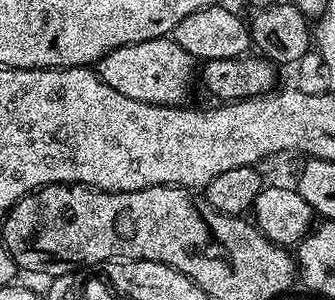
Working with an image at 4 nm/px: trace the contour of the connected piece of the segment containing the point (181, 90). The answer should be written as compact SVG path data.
M171 37L138 41L125 47L114 49L109 55L103 55L94 70L102 82L110 89L118 89L126 97L143 103L163 103L176 105L188 95L188 82L194 79L194 60L186 49L174 42Z

